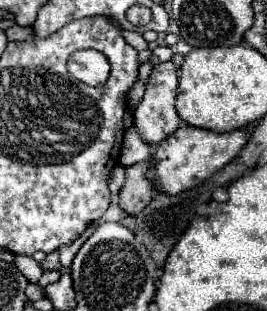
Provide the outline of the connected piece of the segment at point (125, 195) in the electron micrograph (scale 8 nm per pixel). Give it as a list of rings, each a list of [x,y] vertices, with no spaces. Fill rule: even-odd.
[[[150,159],[126,167],[126,181],[120,189],[120,209],[128,215],[136,215],[152,201],[152,183],[146,179]]]

